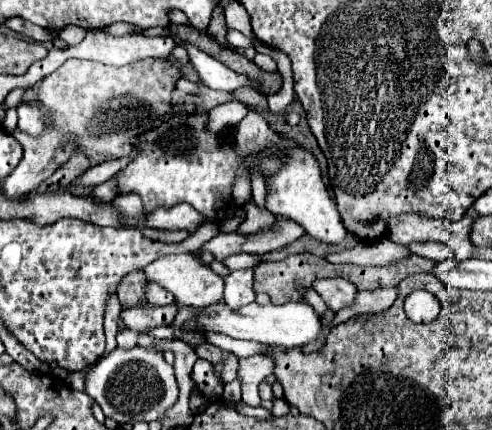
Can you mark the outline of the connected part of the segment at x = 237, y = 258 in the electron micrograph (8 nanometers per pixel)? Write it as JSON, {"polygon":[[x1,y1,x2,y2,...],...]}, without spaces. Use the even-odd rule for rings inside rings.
{"polygon":[[231,255,225,259,225,265,229,267,229,271,237,271,237,269,251,269,259,261,261,259,257,255]]}

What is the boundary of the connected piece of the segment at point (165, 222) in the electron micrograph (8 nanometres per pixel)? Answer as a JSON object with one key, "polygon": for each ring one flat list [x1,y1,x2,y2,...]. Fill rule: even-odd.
{"polygon":[[175,205,173,209,157,209,157,213,145,215,145,225,155,229,187,229,193,233,201,225,201,215,189,205]]}

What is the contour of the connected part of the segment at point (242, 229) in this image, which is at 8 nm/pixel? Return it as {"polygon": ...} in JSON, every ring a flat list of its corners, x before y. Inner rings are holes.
{"polygon":[[249,201,245,205,245,211,247,211,247,219,239,225,237,235,253,235,253,233,259,233,263,229,269,229,275,223,275,215,259,209,253,201]]}

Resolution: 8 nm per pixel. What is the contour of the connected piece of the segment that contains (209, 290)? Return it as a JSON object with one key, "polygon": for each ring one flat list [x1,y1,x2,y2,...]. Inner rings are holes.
{"polygon":[[165,255,153,263,149,263,145,269,147,281,155,281,169,293,173,293,177,305,191,305,197,309,203,309,223,297,223,277,211,271,211,267,205,267,197,255]]}

